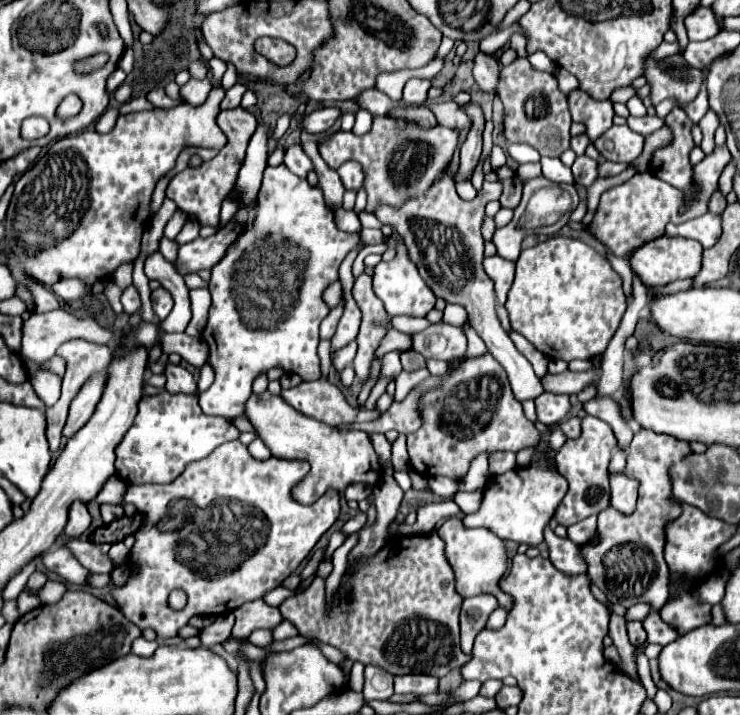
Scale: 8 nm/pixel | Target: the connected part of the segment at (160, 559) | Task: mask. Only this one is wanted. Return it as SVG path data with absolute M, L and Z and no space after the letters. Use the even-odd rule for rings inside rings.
M233 440L233 442L227 442L227 444L221 444L219 448L215 448L207 458L203 460L197 460L193 464L189 464L181 476L177 476L173 482L169 484L131 484L127 488L127 494L125 494L125 502L131 502L137 506L139 512L143 512L145 520L143 520L143 526L135 532L135 546L131 548L131 560L137 564L139 572L137 574L131 574L127 586L123 588L113 588L113 598L117 600L117 606L119 610L123 612L123 616L127 620L131 620L133 624L137 624L141 630L143 628L153 628L157 632L159 638L171 638L171 636L177 636L177 632L189 622L191 616L221 616L227 612L227 604L229 604L229 612L233 612L235 608L239 608L241 604L245 602L251 602L251 600L257 600L257 598L263 598L263 594L275 586L279 586L303 560L305 556L313 550L313 546L317 544L317 540L331 528L331 524L337 520L339 516L339 492L337 490L327 490L317 502L309 504L309 506L303 506L299 504L297 500L293 500L291 496L291 490L309 474L309 462L307 460L285 460L285 458L275 458L271 456L269 460L255 460L247 446L243 446L239 440ZM171 590L183 590L187 594L187 606L181 608L181 610L173 610L169 604L167 604L167 598L171 594Z

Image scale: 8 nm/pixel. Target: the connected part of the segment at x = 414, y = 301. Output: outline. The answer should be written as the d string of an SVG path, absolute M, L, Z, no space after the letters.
M399 242L397 256L391 262L379 262L375 266L373 290L383 300L385 310L387 310L389 316L405 314L405 316L419 316L419 318L423 318L431 310L431 306L435 306L435 296L429 290L429 286L423 282L423 278L419 276L415 264L409 260L407 248L403 246L403 242Z

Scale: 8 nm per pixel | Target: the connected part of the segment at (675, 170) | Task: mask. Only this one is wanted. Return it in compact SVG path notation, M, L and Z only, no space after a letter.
M673 108L667 114L665 124L673 130L673 144L655 152L649 164L649 172L669 182L671 186L679 188L683 196L689 196L691 200L697 194L693 180L693 166L689 162L689 152L695 146L691 138L693 122L685 116L681 108Z

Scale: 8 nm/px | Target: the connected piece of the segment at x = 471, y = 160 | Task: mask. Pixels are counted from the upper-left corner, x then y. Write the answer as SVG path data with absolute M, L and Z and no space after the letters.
M469 102L465 112L473 118L473 128L469 130L467 142L463 142L463 146L461 146L461 164L459 164L459 170L453 178L455 184L471 180L473 170L475 170L475 166L479 162L479 156L481 156L481 134L483 134L483 126L485 126L483 112L475 102Z

